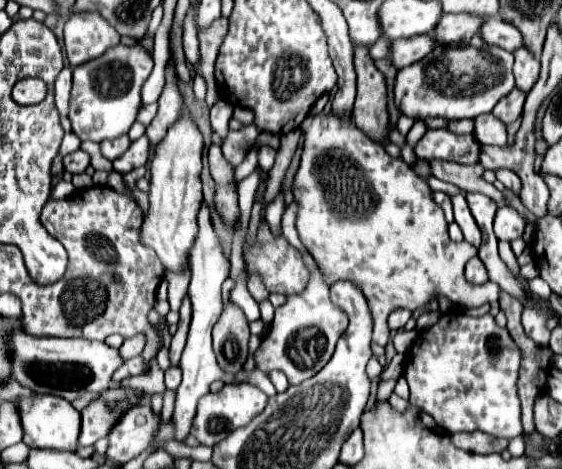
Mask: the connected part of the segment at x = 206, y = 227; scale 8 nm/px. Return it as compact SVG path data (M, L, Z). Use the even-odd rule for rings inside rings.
M202 203L200 215L198 215L198 237L196 243L190 251L190 287L188 287L188 297L192 301L192 323L190 323L190 331L188 331L188 341L180 359L180 369L182 369L182 383L176 389L176 403L174 403L174 413L172 413L172 423L174 423L174 439L176 441L186 441L186 437L190 435L190 427L192 421L196 417L196 405L200 401L200 397L204 397L210 391L210 383L221 380L225 384L234 382L248 382L256 385L258 389L262 389L268 397L276 395L274 385L270 383L268 375L262 371L254 371L248 373L246 369L242 369L240 373L232 375L226 373L218 367L216 355L212 351L212 327L216 325L220 313L222 313L222 301L220 301L220 289L222 283L226 281L226 277L230 275L230 261L226 259L218 237L210 225L210 211L206 207L206 203Z

